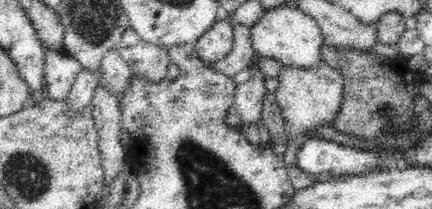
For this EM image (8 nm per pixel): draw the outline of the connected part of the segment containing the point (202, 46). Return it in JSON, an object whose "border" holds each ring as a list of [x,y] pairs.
{"border":[[[221,16],[208,31],[196,39],[193,47],[202,62],[215,63],[232,50],[232,40],[234,40],[234,27],[228,19]]]}

